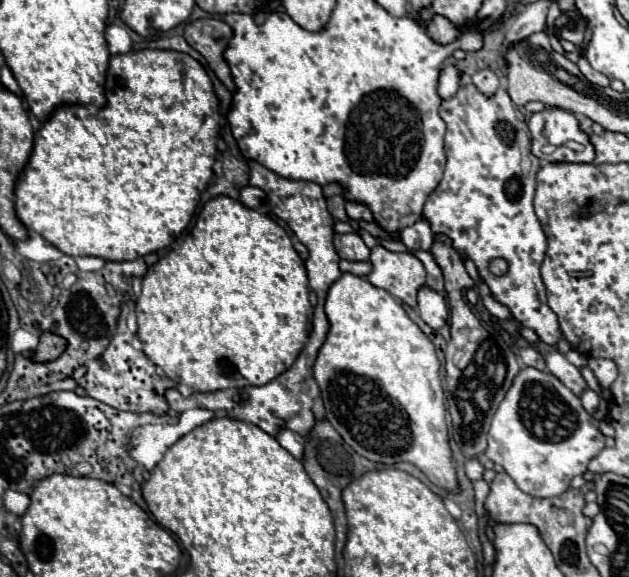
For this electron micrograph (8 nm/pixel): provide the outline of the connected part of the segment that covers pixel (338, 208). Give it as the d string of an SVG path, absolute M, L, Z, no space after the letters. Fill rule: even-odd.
M334 196L327 201L327 207L335 220L348 222L355 231L359 231L361 228L357 221L353 221L348 218L345 210L345 200L342 196Z

